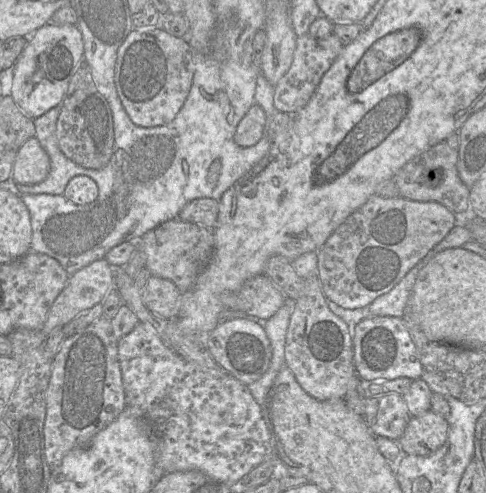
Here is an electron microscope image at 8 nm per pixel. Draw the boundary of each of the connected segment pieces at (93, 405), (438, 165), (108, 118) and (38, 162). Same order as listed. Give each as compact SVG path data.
M100 317L80 332L66 337L52 361L51 376L46 391L44 424L45 454L51 473L61 464L69 451L87 445L126 407L125 389L118 360L118 340L113 334L111 320Z
M452 134L407 162L393 177L399 196L418 202L438 202L456 216L470 211L470 187L460 179L457 170L458 135Z
M87 73L74 93L64 98L56 124L59 148L67 158L89 169L101 169L114 152L114 125L110 106Z
M34 136L18 150L11 178L19 184L37 184L50 172L50 158Z

